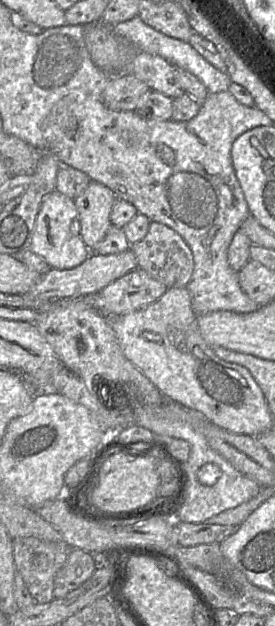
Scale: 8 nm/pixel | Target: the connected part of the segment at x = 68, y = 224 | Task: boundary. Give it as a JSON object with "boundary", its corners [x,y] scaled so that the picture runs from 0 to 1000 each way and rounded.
{"boundary":[[[204,304],[160,315],[135,342],[109,398],[204,430],[269,428],[320,412],[331,401],[291,375],[284,339],[262,316]]]}

